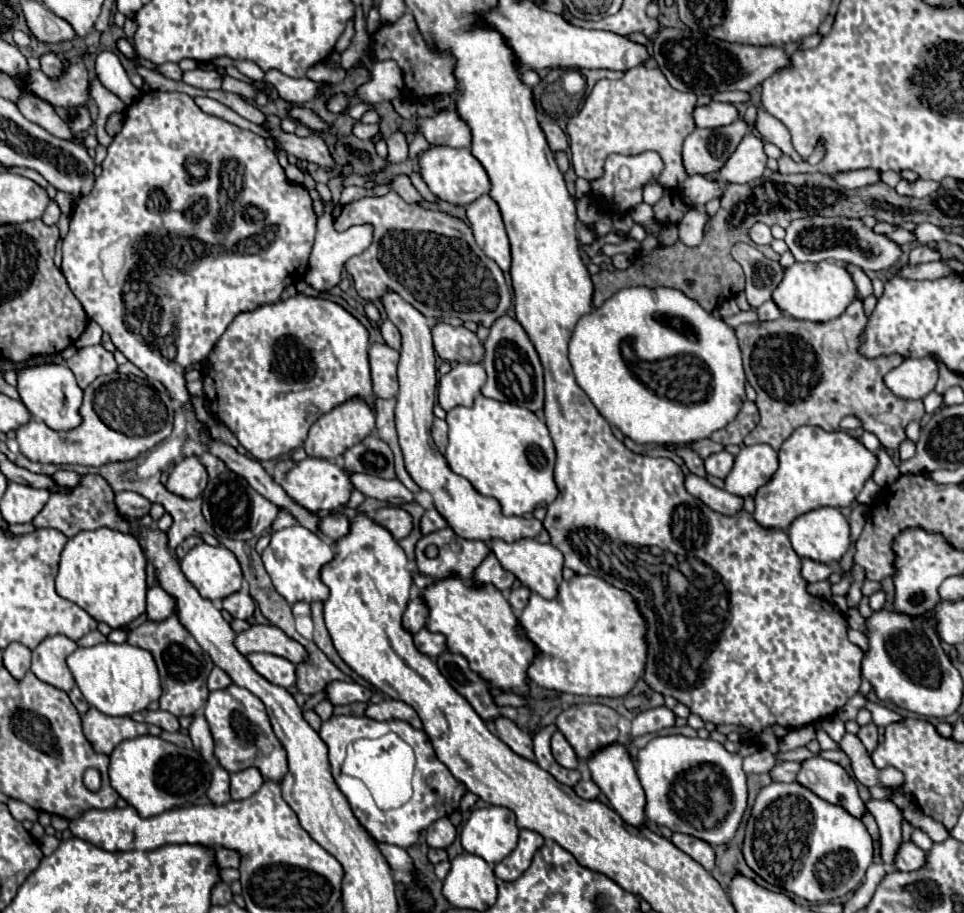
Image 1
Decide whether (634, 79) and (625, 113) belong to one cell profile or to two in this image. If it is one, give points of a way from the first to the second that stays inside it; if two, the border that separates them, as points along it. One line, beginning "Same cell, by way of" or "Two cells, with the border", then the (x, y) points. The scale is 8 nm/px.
Same cell, by way of (636, 96)

